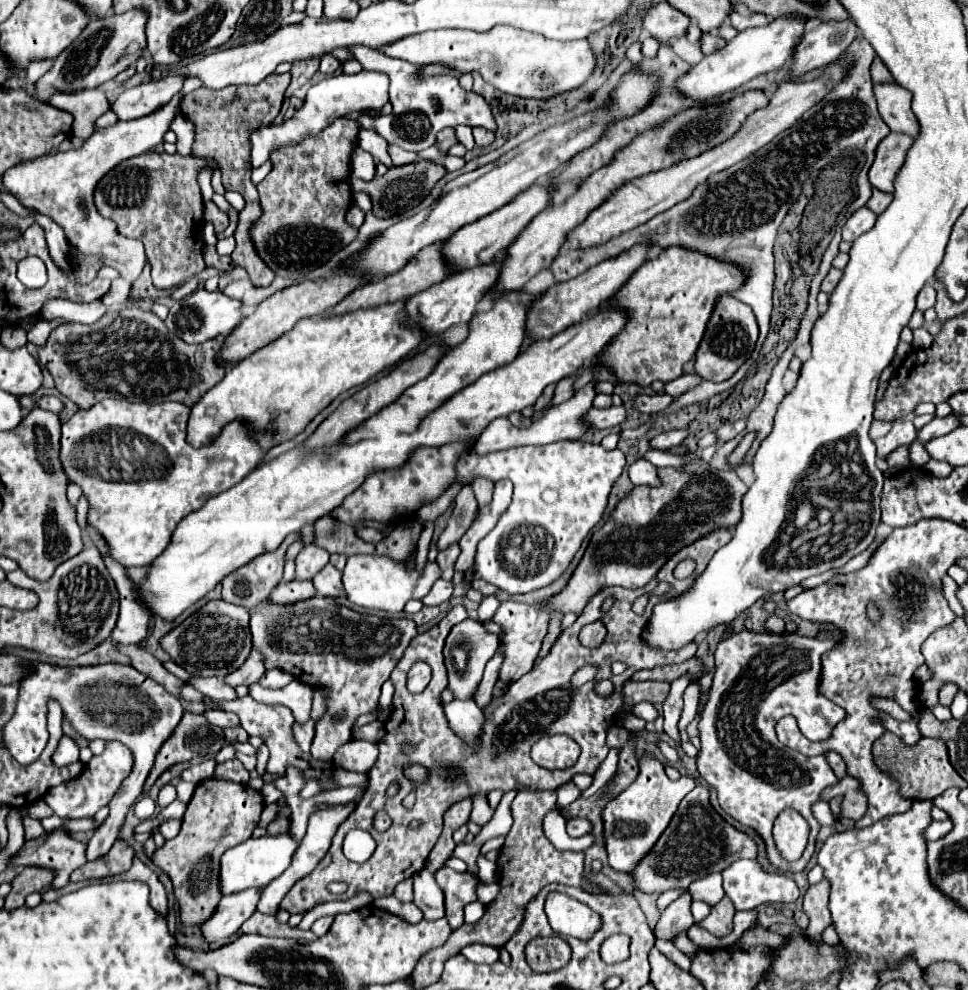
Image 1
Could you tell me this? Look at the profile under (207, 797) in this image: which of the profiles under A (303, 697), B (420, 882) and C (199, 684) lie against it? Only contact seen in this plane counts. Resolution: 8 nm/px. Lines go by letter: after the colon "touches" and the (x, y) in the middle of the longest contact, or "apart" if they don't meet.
A: apart
B: apart
C: apart

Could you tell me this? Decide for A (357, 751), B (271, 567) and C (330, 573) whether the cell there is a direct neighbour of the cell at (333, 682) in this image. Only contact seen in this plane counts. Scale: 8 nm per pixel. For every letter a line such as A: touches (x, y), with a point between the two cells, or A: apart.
A: touches (340, 747)
B: touches (259, 603)
C: touches (324, 596)

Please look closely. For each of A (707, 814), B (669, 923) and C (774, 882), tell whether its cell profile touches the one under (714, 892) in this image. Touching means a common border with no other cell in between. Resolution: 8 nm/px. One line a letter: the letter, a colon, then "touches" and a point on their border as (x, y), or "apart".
A: touches (703, 877)
B: touches (690, 894)
C: touches (723, 883)

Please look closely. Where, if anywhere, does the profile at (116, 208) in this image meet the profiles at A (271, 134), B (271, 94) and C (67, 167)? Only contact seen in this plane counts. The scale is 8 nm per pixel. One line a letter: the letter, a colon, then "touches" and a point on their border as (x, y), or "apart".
A: apart
B: touches (221, 178)
C: touches (109, 217)

